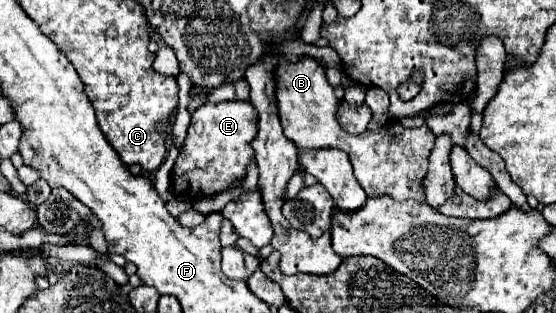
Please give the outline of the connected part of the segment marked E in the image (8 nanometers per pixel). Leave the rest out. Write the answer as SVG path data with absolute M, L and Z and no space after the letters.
M225 101L201 105L187 129L183 149L171 171L171 191L185 199L195 201L199 197L213 197L233 183L239 183L247 167L255 161L251 141L257 133L257 111L247 101Z

